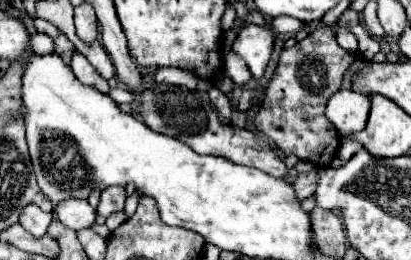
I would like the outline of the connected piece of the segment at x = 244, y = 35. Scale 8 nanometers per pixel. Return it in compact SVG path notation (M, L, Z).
M257 24L245 26L233 42L233 50L247 62L255 80L259 80L265 74L265 68L273 52L273 42L275 42L273 30Z

